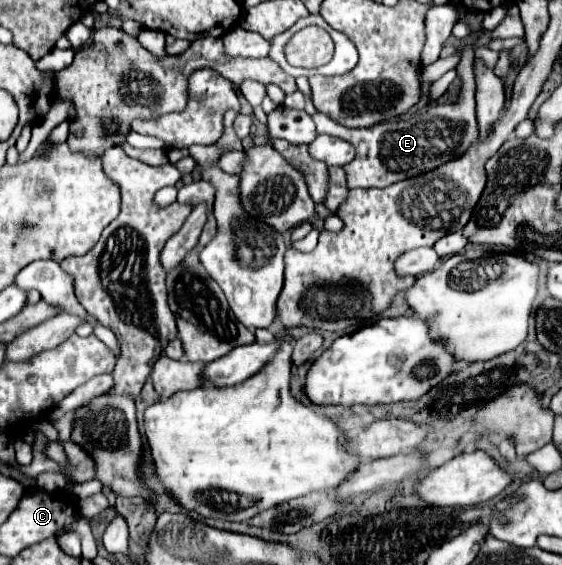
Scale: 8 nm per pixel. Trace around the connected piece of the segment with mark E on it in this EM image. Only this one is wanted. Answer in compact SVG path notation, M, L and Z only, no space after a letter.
M465 48L461 62L457 66L457 76L461 78L461 92L455 102L437 104L427 112L413 114L407 118L399 118L393 122L383 122L368 128L343 128L335 124L329 116L313 114L318 134L327 134L343 138L355 144L357 156L351 164L343 166L347 172L349 188L387 188L395 182L431 172L449 160L461 158L473 144L479 140L477 118L475 118L475 76L473 76L473 62L475 52L473 48Z

